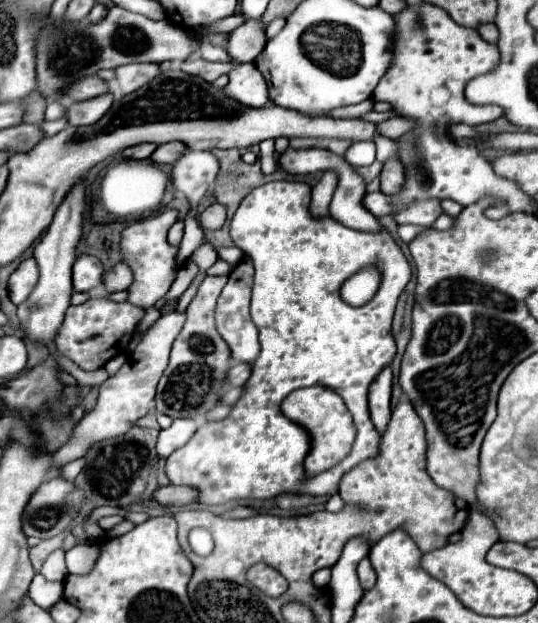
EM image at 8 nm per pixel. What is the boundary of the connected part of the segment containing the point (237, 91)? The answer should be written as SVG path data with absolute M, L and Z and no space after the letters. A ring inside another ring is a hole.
M239 63L229 73L229 85L225 91L231 91L239 103L247 103L249 107L263 107L269 103L267 85L263 83L263 75L255 63Z

